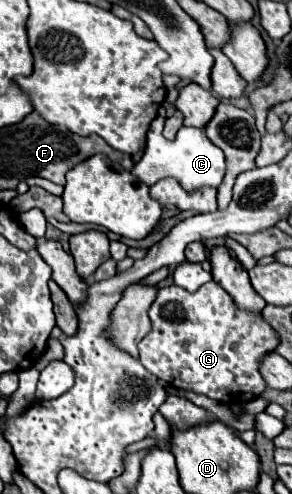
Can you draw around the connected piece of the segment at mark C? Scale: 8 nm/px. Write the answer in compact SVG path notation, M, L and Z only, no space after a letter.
M159 115L151 122L146 152L140 158L140 162L134 164L132 174L142 182L146 182L148 186L156 184L162 178L172 176L172 178L178 178L186 190L196 190L200 186L218 188L226 172L224 152L218 146L214 146L200 128L180 128L176 134L176 140L170 142L162 135L164 122L165 118Z

